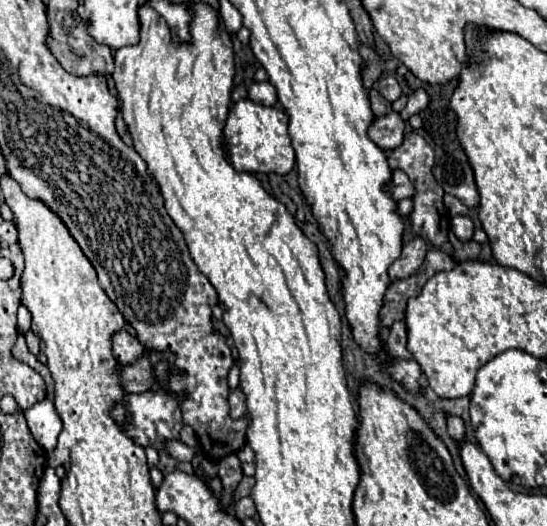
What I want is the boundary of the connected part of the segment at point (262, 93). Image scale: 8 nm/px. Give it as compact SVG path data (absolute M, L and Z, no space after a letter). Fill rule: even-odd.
M264 81L264 83L254 83L254 85L248 89L248 97L250 97L252 101L262 103L262 105L268 105L268 107L276 105L276 101L278 101L278 95L276 95L274 85L270 85L268 81Z

